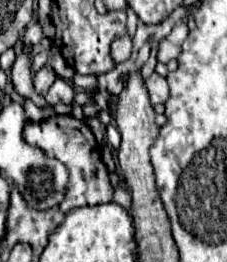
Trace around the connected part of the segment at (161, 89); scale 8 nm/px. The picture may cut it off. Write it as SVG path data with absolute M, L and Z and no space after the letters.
M153 73L145 83L147 83L147 89L149 89L153 105L159 105L159 103L167 101L167 97L169 97L169 85L167 85L165 77L161 77L159 73Z

